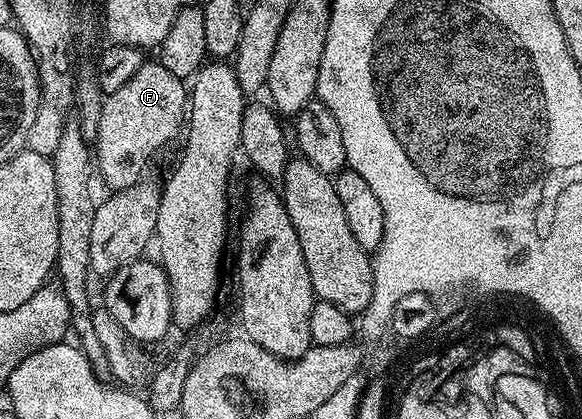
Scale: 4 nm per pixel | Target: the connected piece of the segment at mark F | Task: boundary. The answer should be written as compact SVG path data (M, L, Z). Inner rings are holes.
M148 60L121 87L104 100L97 139L93 144L93 161L108 190L118 191L136 185L144 176L143 168L158 149L180 136L189 109L189 89L173 71L165 71L158 60Z

